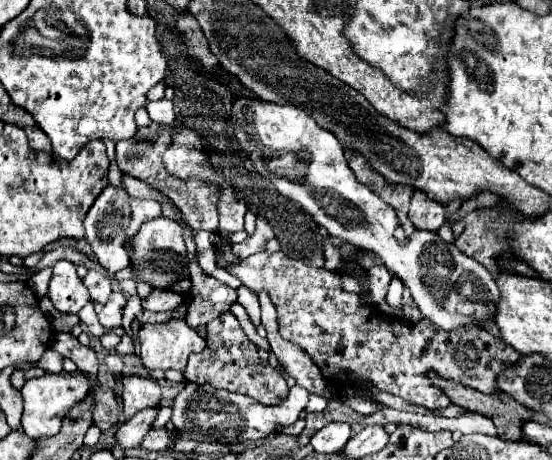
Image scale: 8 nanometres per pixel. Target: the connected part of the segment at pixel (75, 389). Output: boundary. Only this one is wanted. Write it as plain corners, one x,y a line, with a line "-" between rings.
43,374
41,378
31,378
21,388
23,398
23,418
21,426
27,436
31,438
49,438
55,436
55,432
61,428
61,418
69,412
73,404
83,400
89,392
89,382
85,378
75,376
59,376
59,374

